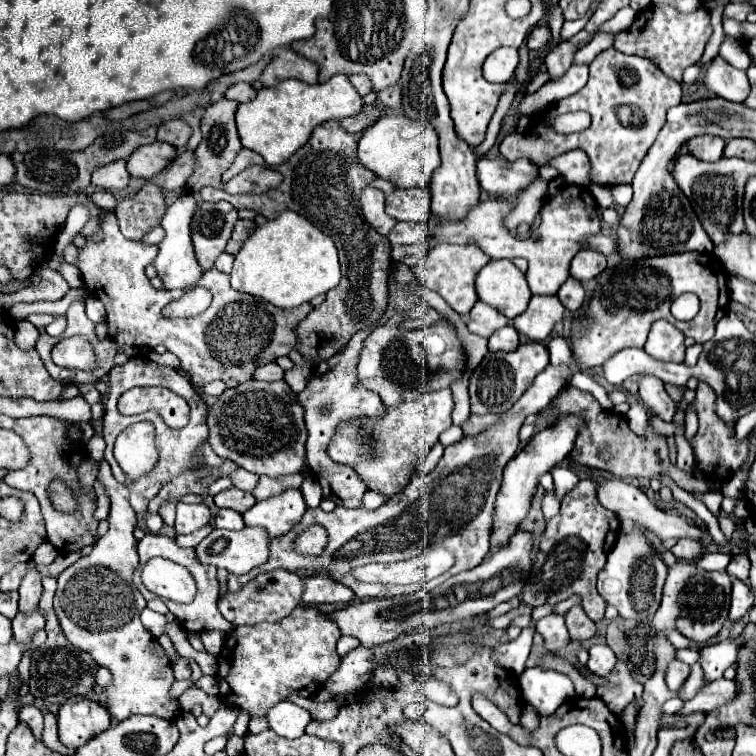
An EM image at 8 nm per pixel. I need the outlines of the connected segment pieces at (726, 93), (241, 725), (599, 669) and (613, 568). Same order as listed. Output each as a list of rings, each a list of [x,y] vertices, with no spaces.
[[[714,57],[712,65],[704,71],[702,83],[714,95],[734,101],[734,103],[744,103],[744,99],[750,93],[750,83],[748,83],[746,71],[734,69],[722,57]]]
[[[240,710],[237,720],[234,724],[233,731],[235,735],[245,736],[248,732],[248,724],[250,721],[250,715],[246,710]]]
[[[592,645],[590,647],[590,661],[588,661],[588,669],[594,675],[606,677],[608,673],[612,673],[616,665],[616,655],[612,653],[612,649],[608,645]]]
[[[642,533],[622,535],[614,549],[608,553],[608,563],[598,575],[598,593],[604,601],[618,609],[622,619],[644,621],[652,617],[660,605],[660,595],[664,587],[668,567],[654,557],[654,549],[644,539]]]

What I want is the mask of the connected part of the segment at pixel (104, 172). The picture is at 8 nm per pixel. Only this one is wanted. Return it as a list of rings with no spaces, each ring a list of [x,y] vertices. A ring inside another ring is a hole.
[[[116,161],[110,163],[108,167],[100,167],[92,173],[92,185],[100,187],[104,191],[118,191],[128,185],[128,171],[126,171],[126,161]]]

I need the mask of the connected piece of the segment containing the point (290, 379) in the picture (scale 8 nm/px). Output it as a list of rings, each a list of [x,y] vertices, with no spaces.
[[[292,351],[288,357],[290,357],[292,363],[296,363],[296,365],[284,373],[284,381],[290,385],[290,389],[292,389],[294,393],[300,393],[300,391],[306,387],[306,381],[310,379],[312,369],[304,365],[304,357],[302,357],[298,351]]]

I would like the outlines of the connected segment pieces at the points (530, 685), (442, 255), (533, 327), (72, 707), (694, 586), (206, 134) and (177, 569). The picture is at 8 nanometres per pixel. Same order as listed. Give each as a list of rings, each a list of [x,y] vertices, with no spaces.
[[[534,667],[526,669],[520,675],[522,697],[540,713],[552,715],[564,701],[568,701],[574,693],[574,683],[568,675]]]
[[[438,243],[434,249],[430,249],[426,261],[422,261],[420,265],[416,265],[412,271],[416,275],[416,279],[436,291],[456,313],[466,315],[474,303],[478,301],[476,289],[474,289],[474,279],[478,275],[478,271],[490,261],[490,257],[476,245],[468,243],[468,245],[448,245],[448,243]]]
[[[534,295],[528,309],[512,319],[514,329],[528,341],[544,341],[564,317],[564,305],[556,295]]]
[[[80,699],[64,703],[58,713],[58,737],[66,747],[78,749],[94,735],[106,731],[110,719],[108,709],[96,701]]]
[[[700,571],[692,577],[692,583],[684,589],[684,595],[680,595],[680,605],[682,613],[676,623],[678,631],[686,635],[688,639],[696,643],[706,643],[708,639],[716,637],[728,619],[728,607],[730,607],[730,591],[732,591],[732,581],[730,577],[722,571]]]
[[[220,99],[212,105],[208,105],[200,117],[200,129],[202,129],[202,141],[196,147],[196,157],[198,157],[198,171],[188,179],[188,191],[198,193],[202,187],[222,187],[222,173],[230,169],[232,161],[236,159],[238,151],[242,149],[236,123],[234,123],[234,113],[238,109],[236,101],[230,99]]]
[[[156,557],[142,569],[142,581],[148,591],[176,603],[190,603],[196,595],[196,583],[190,571],[174,561]]]

